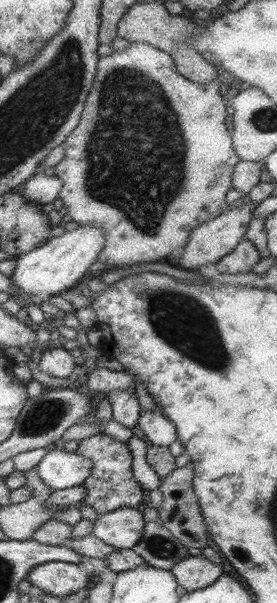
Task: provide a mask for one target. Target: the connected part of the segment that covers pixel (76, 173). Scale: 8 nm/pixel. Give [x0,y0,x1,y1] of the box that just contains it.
[54,42,239,272]

